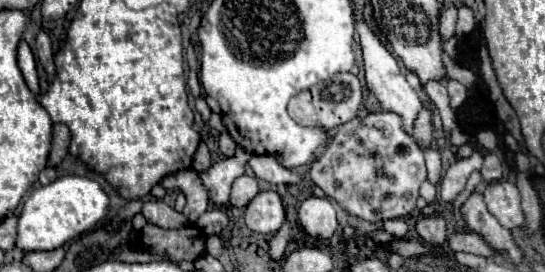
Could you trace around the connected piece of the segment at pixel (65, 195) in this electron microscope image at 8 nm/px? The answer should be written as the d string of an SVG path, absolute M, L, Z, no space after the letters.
M62 176L46 186L34 188L24 202L22 214L18 218L18 242L22 252L32 250L54 250L64 246L74 236L90 230L98 220L106 216L108 194L96 180L84 176Z

